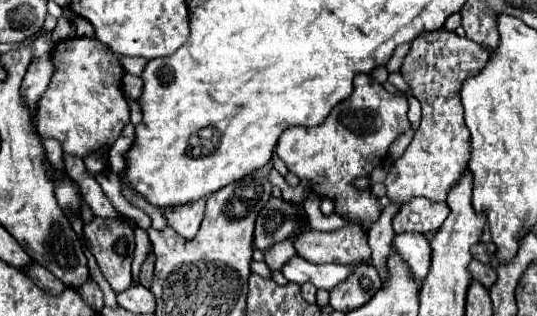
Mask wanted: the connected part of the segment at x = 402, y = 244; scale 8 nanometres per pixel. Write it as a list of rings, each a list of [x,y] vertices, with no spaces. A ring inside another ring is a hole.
[[[402,233],[396,235],[392,241],[392,249],[406,261],[412,277],[422,281],[430,267],[430,247],[428,239],[420,233]]]

